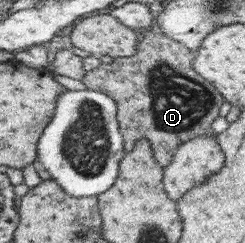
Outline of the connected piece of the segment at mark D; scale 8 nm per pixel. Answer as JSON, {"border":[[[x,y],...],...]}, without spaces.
{"border":[[[146,29],[138,32],[134,54],[113,58],[111,63],[85,71],[84,85],[90,91],[108,95],[115,103],[124,152],[130,151],[138,139],[146,139],[156,155],[156,163],[164,168],[180,143],[200,135],[214,137],[210,123],[218,115],[222,96],[192,69],[193,56],[194,51],[181,43]]]}

